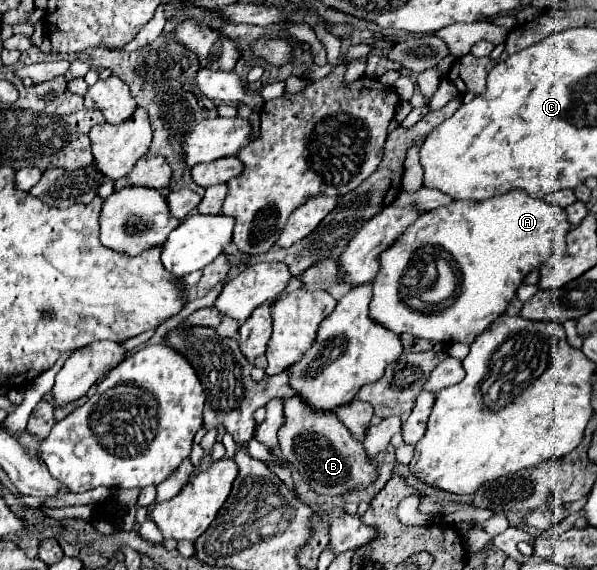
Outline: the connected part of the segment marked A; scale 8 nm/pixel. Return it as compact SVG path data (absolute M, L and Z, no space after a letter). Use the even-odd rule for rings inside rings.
M511 189L503 195L495 195L485 201L453 201L445 207L437 207L433 211L425 211L411 227L397 245L389 247L385 253L381 253L381 269L377 277L373 279L373 301L371 301L371 317L373 321L379 321L383 327L395 331L395 333L411 333L421 339L439 341L443 345L451 343L473 343L477 335L481 335L497 317L501 317L507 309L507 305L517 297L517 289L523 285L525 277L541 269L545 261L553 253L565 251L565 237L573 227L567 221L565 209L559 209L545 199L531 197L523 189ZM451 255L453 265L459 275L459 287L457 295L449 301L443 301L439 305L421 303L417 291L419 279L423 277L427 269L427 261L435 261L431 257L443 257Z

